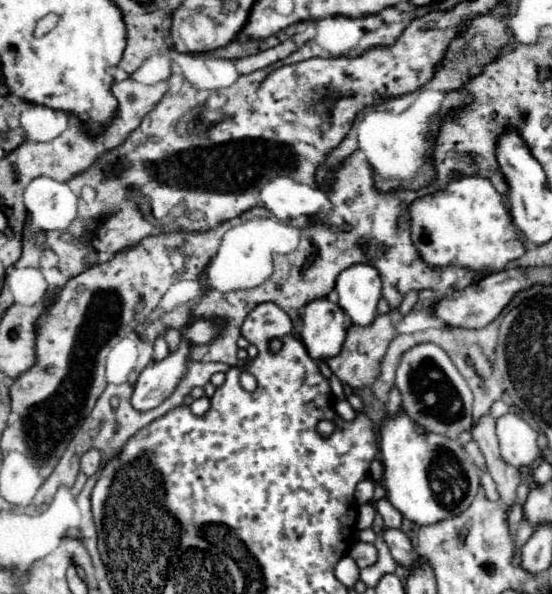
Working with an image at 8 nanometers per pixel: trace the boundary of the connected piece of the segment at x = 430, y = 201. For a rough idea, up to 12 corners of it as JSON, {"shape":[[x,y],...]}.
{"shape":[[454,173],[408,207],[430,267],[482,277],[526,245],[486,177]]}

